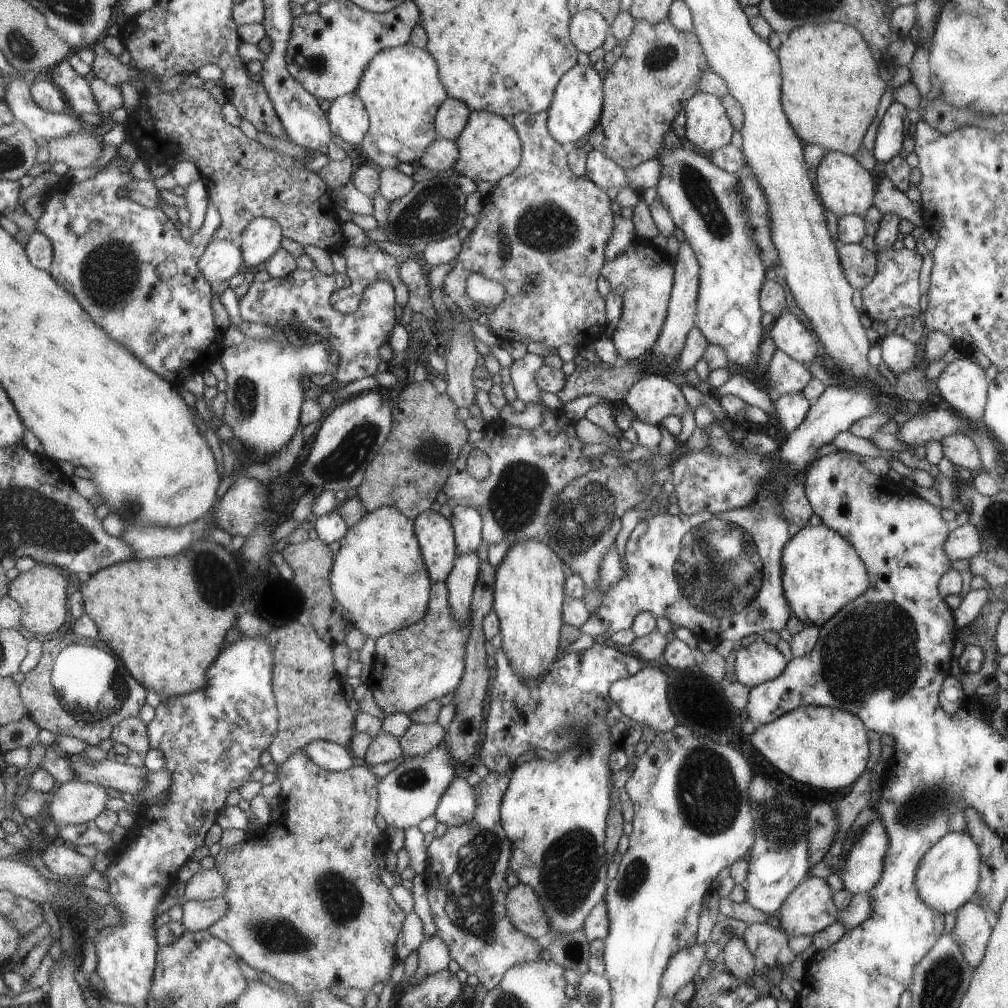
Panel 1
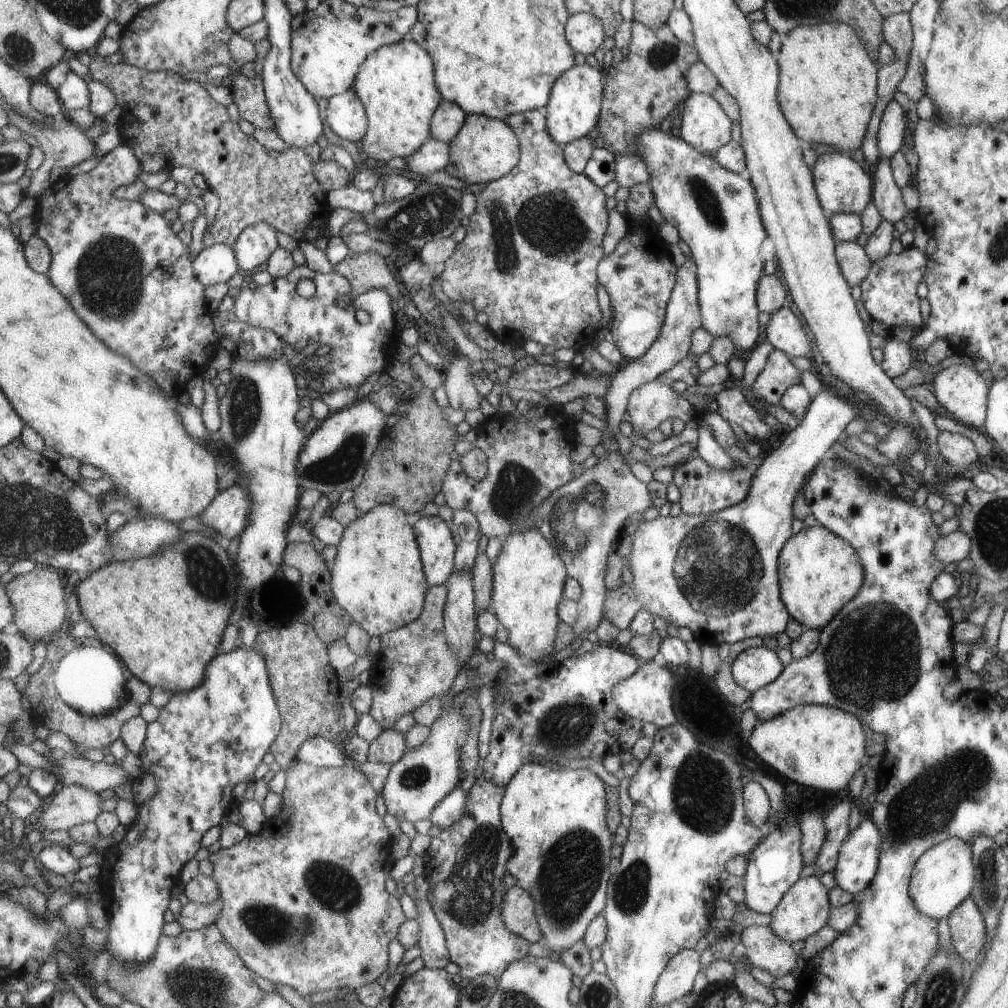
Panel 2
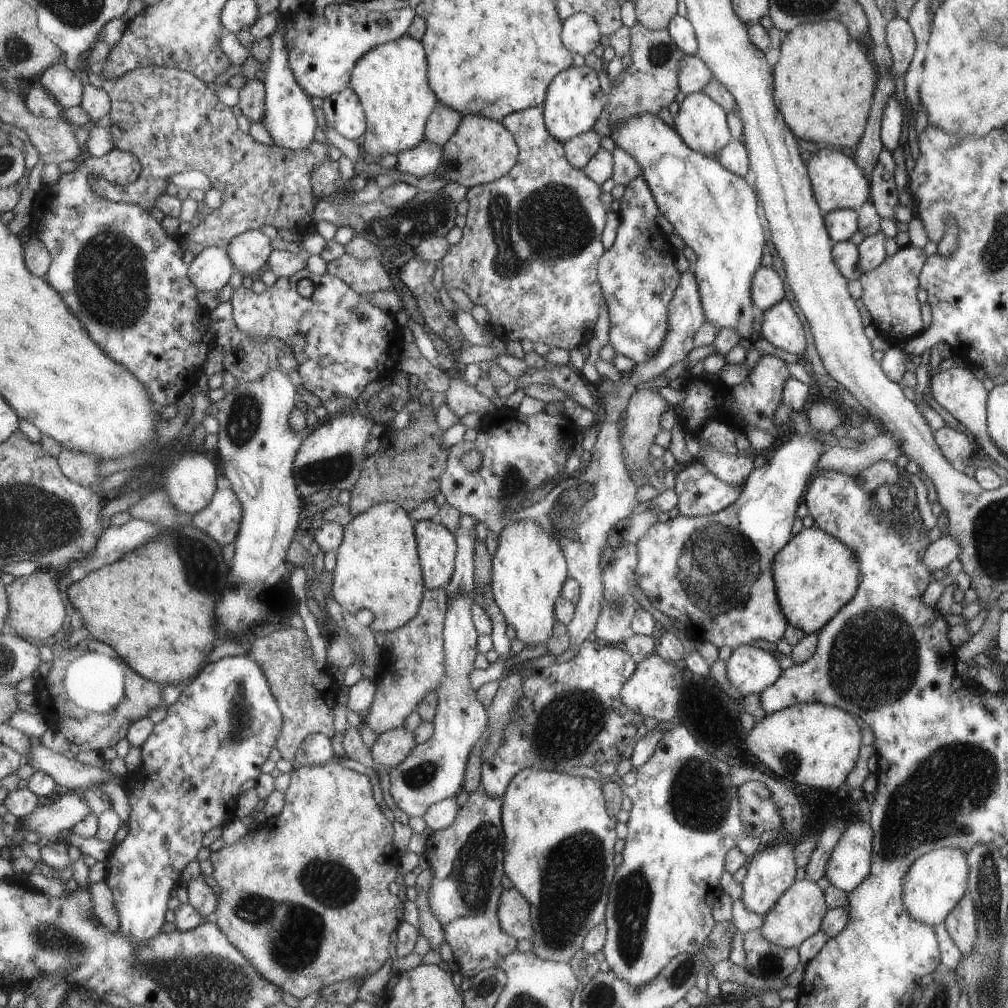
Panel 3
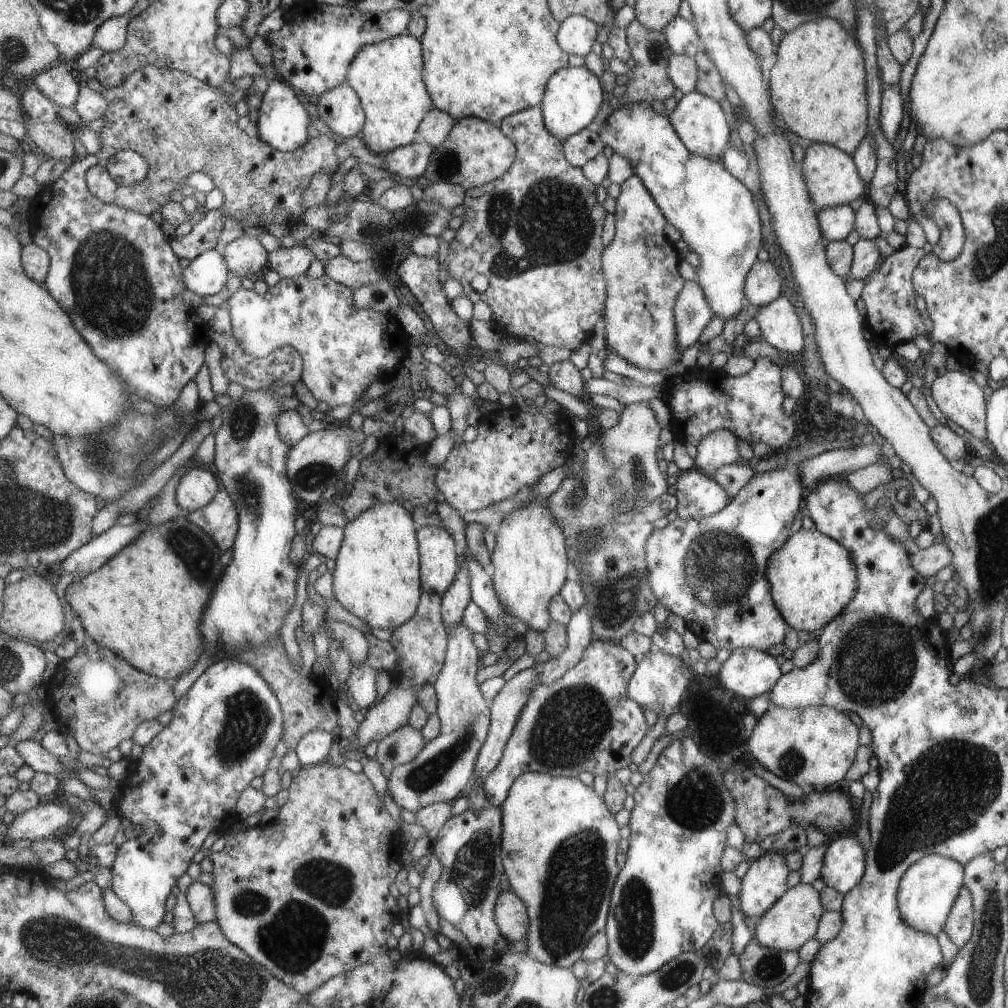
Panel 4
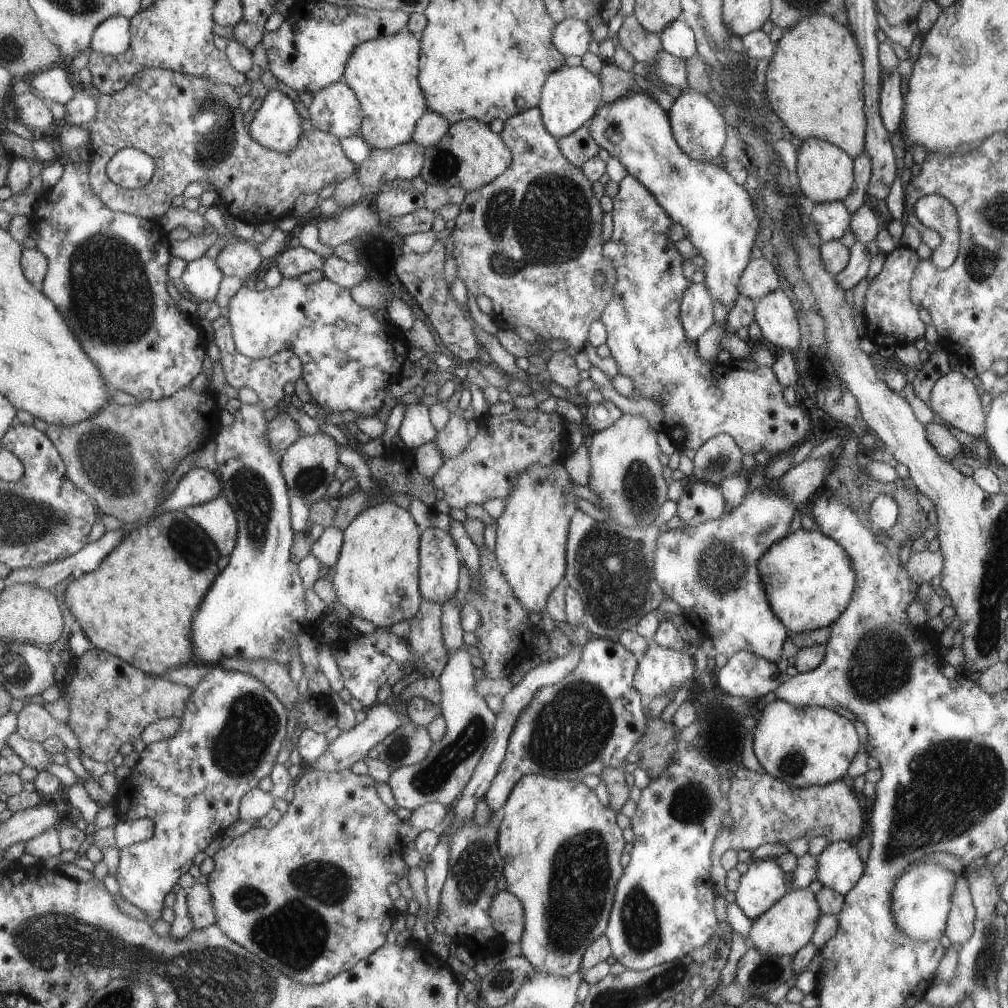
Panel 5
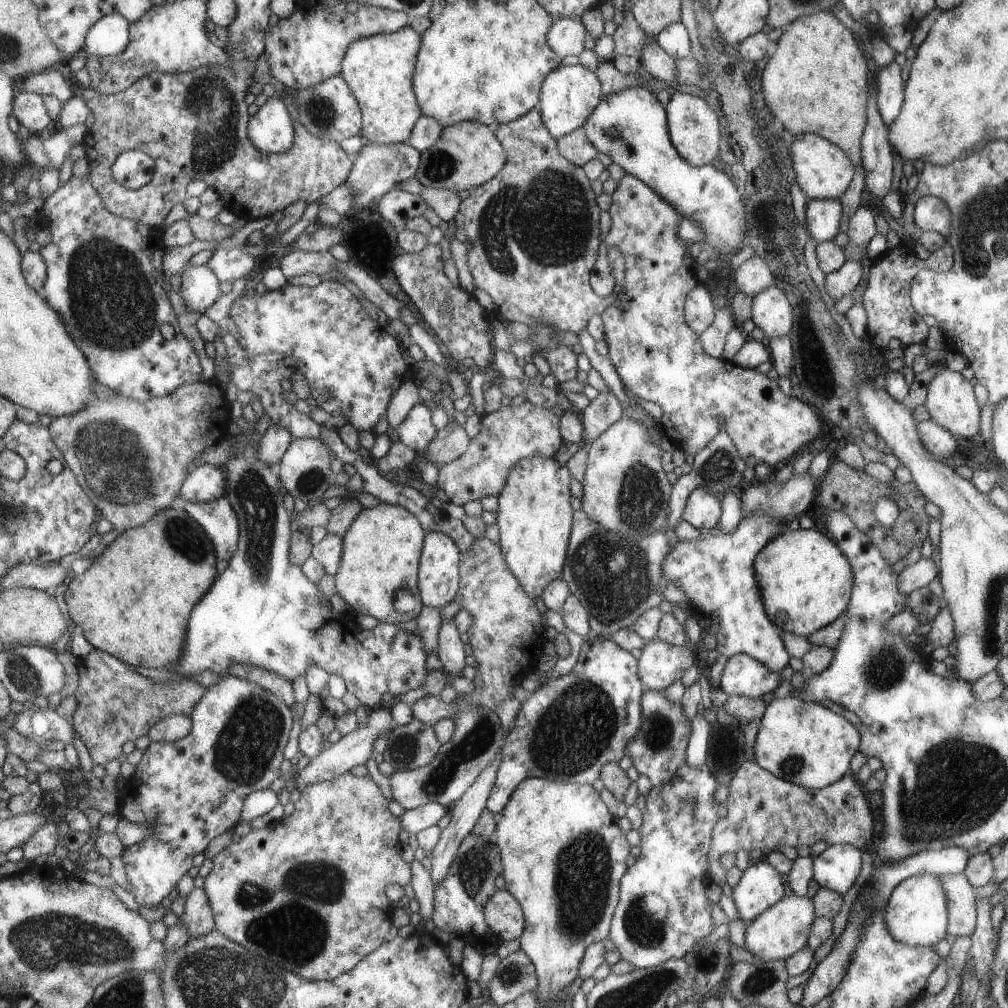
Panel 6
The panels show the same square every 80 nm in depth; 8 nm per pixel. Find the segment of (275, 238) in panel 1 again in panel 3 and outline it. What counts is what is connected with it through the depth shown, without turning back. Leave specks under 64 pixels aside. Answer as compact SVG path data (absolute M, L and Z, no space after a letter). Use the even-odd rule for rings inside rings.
M249 229L238 234L228 244L227 250L232 256L235 272L243 276L261 270L265 264L268 264L274 251L271 238L265 236L259 229Z

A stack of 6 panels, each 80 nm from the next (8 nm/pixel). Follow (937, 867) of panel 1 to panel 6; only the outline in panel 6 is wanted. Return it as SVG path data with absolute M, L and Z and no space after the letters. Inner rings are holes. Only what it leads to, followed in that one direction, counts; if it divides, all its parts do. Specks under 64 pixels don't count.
M929 873L913 875L898 882L884 904L884 923L888 933L910 947L933 947L947 936L947 897L938 876Z

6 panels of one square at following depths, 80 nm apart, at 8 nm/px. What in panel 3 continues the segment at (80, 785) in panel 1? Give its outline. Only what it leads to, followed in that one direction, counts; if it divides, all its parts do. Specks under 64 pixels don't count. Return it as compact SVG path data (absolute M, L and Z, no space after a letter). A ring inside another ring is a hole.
M70 792L51 804L40 804L30 816L21 820L21 835L35 832L41 837L57 838L61 832L69 832L89 813L93 813L89 804L79 798L75 792Z

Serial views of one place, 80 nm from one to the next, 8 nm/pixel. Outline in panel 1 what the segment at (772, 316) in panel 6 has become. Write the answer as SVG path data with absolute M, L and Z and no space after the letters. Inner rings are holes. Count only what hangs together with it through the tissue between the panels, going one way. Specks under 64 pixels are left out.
M790 311L783 312L769 326L769 337L775 348L797 362L809 362L815 356L815 340L811 332Z

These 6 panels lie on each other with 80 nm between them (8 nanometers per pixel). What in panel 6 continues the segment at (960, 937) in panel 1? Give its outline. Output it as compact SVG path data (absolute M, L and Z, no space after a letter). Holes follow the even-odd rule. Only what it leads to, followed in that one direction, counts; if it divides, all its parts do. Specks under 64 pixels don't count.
M963 872L938 875L947 897L947 936L970 935L976 928L974 887Z

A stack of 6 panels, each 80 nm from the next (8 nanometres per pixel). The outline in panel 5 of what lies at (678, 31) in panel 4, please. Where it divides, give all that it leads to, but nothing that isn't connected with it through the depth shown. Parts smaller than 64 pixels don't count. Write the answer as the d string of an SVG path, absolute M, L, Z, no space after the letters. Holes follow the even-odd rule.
M674 20L658 36L663 50L675 58L685 60L696 54L693 31L683 20Z

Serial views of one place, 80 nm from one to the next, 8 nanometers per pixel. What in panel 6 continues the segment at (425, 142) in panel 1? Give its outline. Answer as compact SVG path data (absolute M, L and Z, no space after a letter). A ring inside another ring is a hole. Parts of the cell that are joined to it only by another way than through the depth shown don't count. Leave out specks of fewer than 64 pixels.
M411 24L394 33L379 33L360 38L348 48L341 75L349 83L364 116L361 134L371 143L407 143L423 115L415 89L414 76L422 35Z

